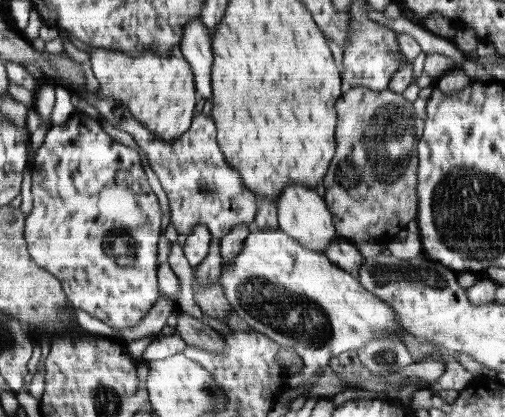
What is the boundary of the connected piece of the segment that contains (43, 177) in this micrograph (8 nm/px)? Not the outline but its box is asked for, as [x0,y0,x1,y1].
[25,112,163,330]

